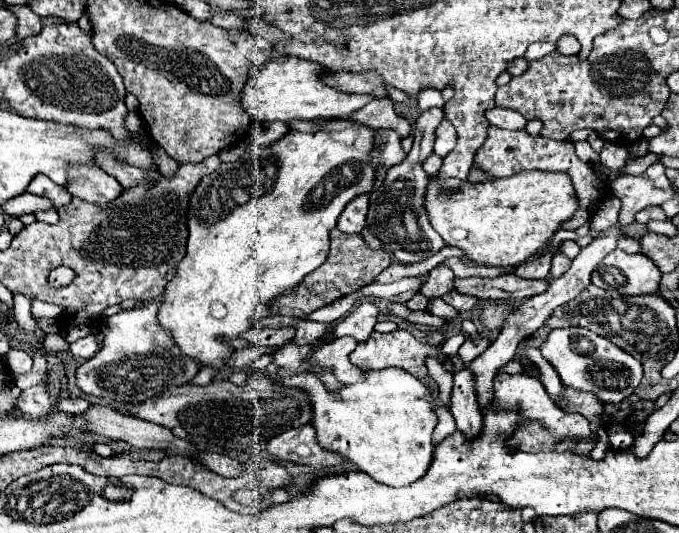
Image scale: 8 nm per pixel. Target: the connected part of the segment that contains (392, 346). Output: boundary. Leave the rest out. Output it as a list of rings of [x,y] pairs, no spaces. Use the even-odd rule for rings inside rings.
[[[394,330],[390,334],[380,334],[380,332],[372,332],[368,336],[366,342],[360,342],[354,352],[348,356],[350,362],[358,368],[366,368],[366,370],[382,370],[382,368],[402,368],[406,372],[410,372],[412,376],[418,376],[420,380],[428,378],[428,370],[426,370],[426,356],[440,356],[440,352],[428,344],[418,342],[410,332],[406,330]]]

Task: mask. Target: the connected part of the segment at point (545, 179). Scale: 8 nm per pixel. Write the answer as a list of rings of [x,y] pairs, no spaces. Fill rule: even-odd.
[[[524,172],[484,184],[430,178],[426,192],[430,224],[448,246],[464,250],[476,264],[516,266],[546,250],[560,226],[578,210],[570,176],[564,172]]]

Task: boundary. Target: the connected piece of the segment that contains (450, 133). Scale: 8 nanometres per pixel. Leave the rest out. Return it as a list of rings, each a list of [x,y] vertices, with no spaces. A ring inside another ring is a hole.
[[[444,118],[444,120],[440,122],[440,126],[438,126],[438,130],[436,130],[434,152],[444,158],[444,156],[454,148],[454,144],[456,144],[456,130],[454,130],[454,126],[450,124],[450,120]]]

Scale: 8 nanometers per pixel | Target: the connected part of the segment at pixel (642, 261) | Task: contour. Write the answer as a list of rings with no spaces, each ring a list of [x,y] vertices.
[[[614,250],[592,272],[592,284],[622,296],[636,296],[658,292],[660,276],[660,270],[648,256]]]

